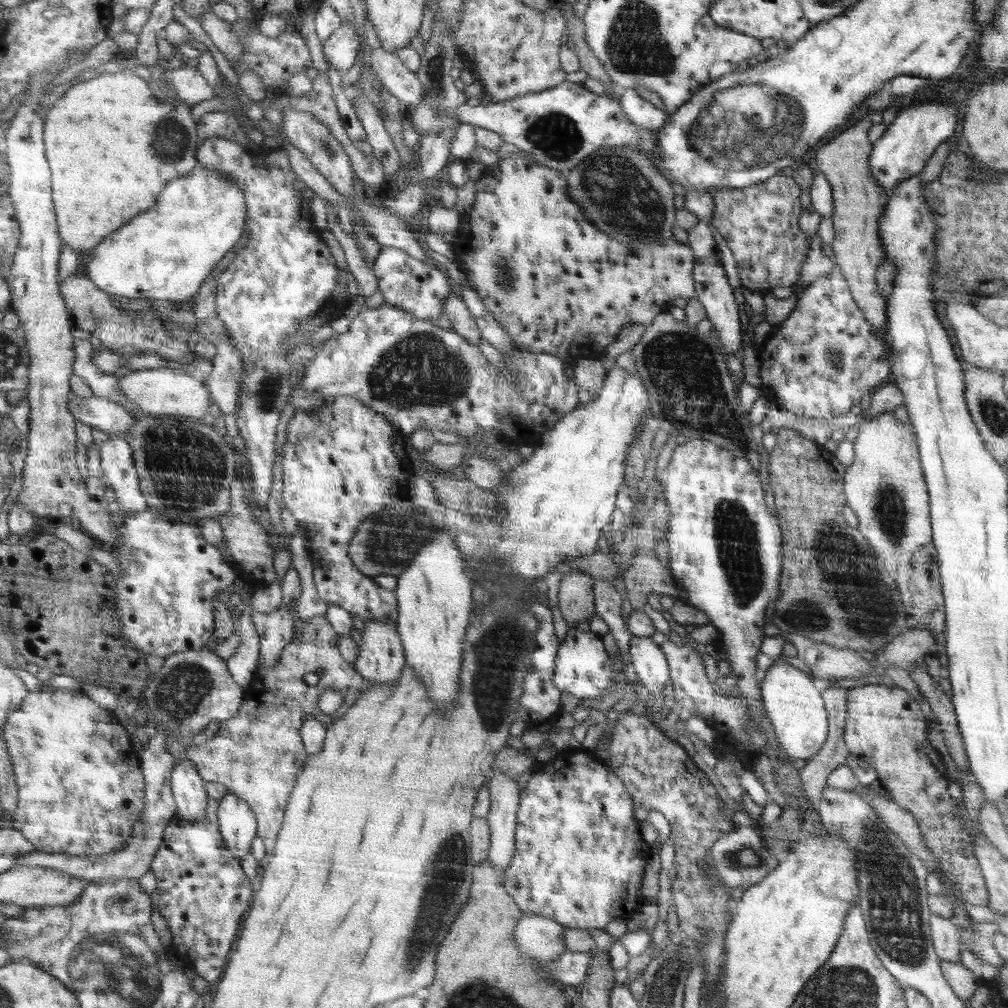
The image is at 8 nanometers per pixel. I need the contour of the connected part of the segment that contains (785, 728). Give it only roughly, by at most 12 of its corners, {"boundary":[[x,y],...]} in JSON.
{"boundary":[[793,660],[769,666],[763,706],[779,748],[807,764],[827,710]]}

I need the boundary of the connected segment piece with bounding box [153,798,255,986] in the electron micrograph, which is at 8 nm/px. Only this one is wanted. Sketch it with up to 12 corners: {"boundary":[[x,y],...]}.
{"boundary":[[207,818],[153,860],[183,964],[213,986],[255,888]]}

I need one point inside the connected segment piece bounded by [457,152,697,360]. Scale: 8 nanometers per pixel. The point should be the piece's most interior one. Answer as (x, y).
(559, 286)

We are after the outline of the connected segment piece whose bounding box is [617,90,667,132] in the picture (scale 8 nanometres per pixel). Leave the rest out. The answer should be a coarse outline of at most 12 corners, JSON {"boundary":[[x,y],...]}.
{"boundary":[[635,90],[617,102],[639,130],[655,132],[667,120],[663,110]]}

